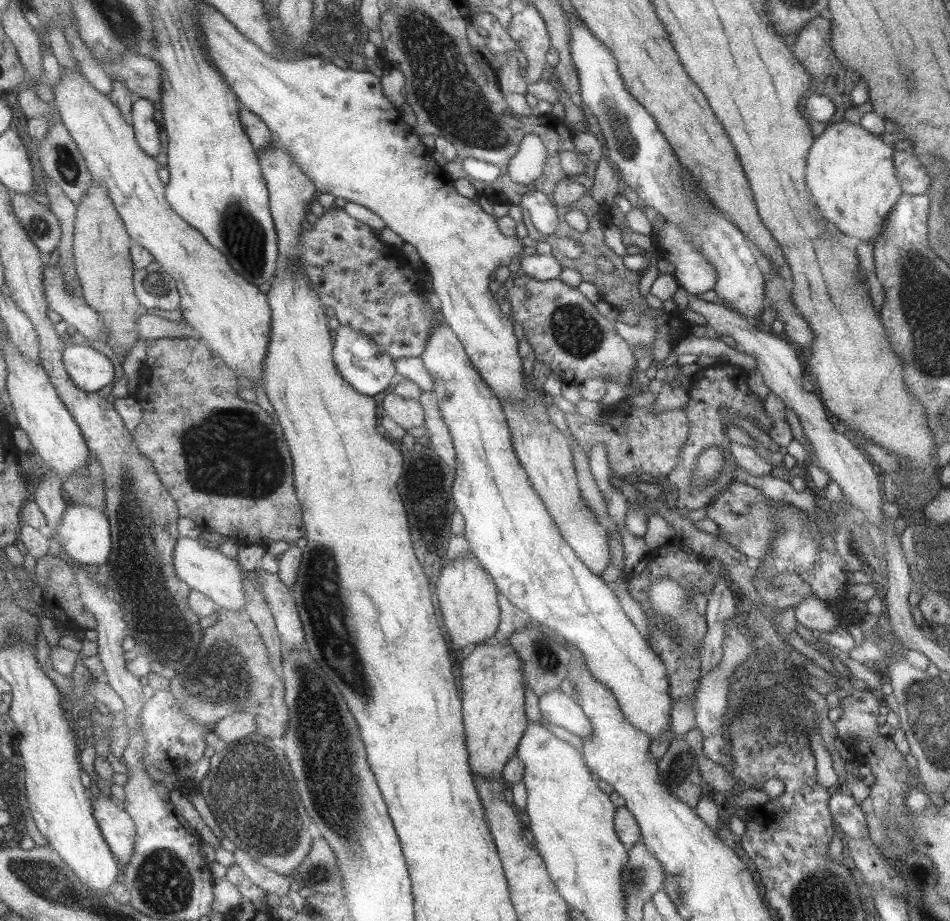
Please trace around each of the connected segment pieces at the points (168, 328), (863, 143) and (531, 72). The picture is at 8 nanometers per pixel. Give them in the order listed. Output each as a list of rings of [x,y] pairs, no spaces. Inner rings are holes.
[[[149,313],[136,320],[136,329],[141,342],[157,338],[196,338],[197,335],[185,319],[173,322]]]
[[[832,121],[826,124],[823,132],[813,139],[809,147],[804,170],[806,187],[815,204],[819,206],[823,218],[835,224],[843,234],[855,236],[860,242],[870,242],[873,246],[881,234],[887,214],[902,193],[893,166],[894,151],[891,144],[884,144],[877,133],[868,132],[859,123]]]
[[[524,6],[523,11],[511,16],[506,28],[527,60],[525,69],[531,83],[545,77],[546,54],[551,48],[545,23],[536,10],[533,6]]]

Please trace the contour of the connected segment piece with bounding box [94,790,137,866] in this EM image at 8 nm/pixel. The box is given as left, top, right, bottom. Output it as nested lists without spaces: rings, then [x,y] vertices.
[[[102,790],[94,799],[94,809],[110,851],[120,864],[125,866],[133,854],[134,842],[137,839],[134,822],[125,809],[106,793],[106,790]]]

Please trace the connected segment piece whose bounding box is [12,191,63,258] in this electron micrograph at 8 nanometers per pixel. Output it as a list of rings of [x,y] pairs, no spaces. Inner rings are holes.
[[[13,193],[12,202],[19,221],[22,222],[31,240],[47,258],[59,247],[63,235],[59,218],[51,211],[50,206],[39,204],[31,193]]]

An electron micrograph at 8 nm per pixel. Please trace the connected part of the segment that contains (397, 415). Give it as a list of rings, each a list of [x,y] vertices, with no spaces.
[[[391,392],[381,400],[381,406],[384,413],[405,430],[424,424],[424,410],[416,400],[401,398]]]

